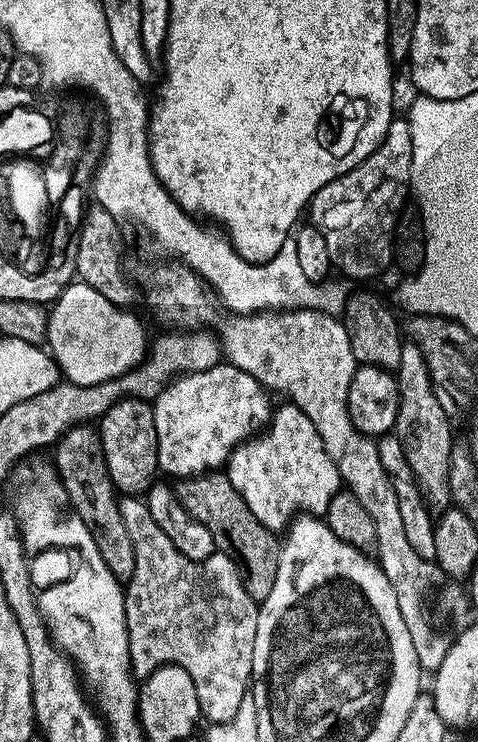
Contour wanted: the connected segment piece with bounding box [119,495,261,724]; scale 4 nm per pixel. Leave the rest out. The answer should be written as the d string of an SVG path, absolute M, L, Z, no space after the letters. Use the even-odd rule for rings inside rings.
M121 495L119 501L122 522L126 522L130 542L134 542L134 574L124 588L133 677L146 677L155 668L169 662L180 664L196 683L203 719L215 724L232 720L249 693L248 679L252 676L252 659L256 656L256 627L260 624L261 612L258 602L250 598L246 590L237 561L229 553L219 550L200 559L193 558L180 551L166 530L158 526L154 514L150 514L147 503L140 496ZM224 600L229 600L229 604L224 605Z

